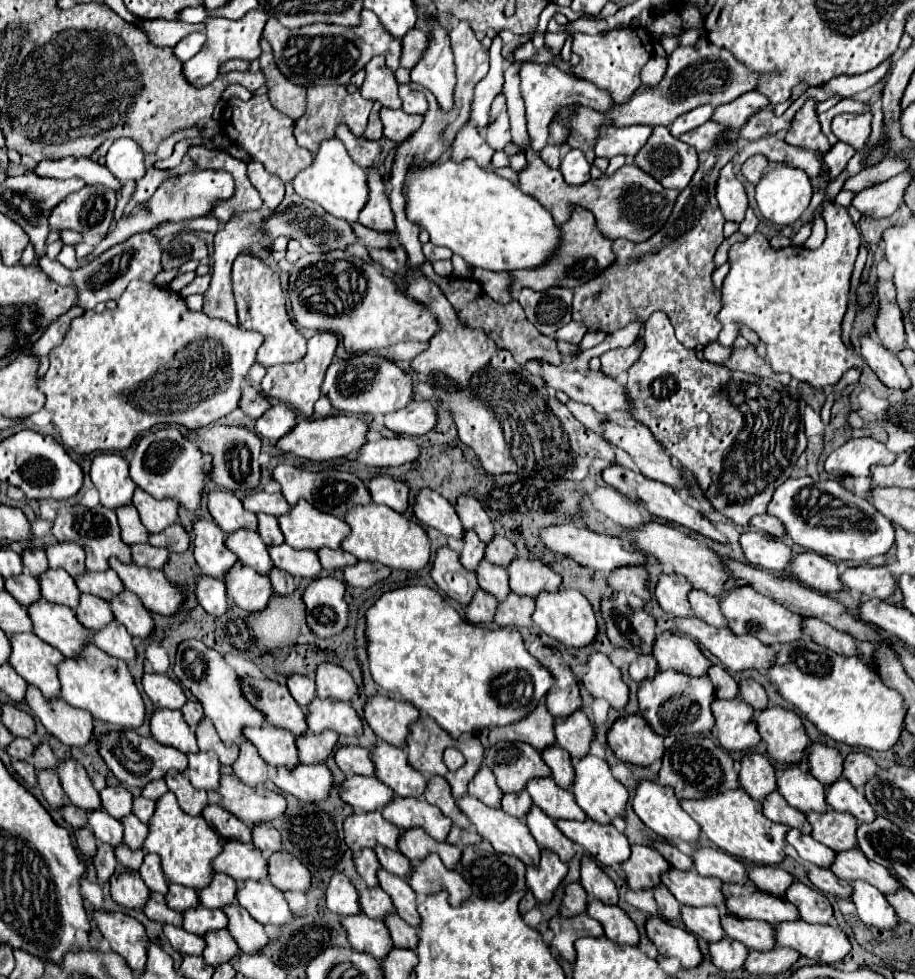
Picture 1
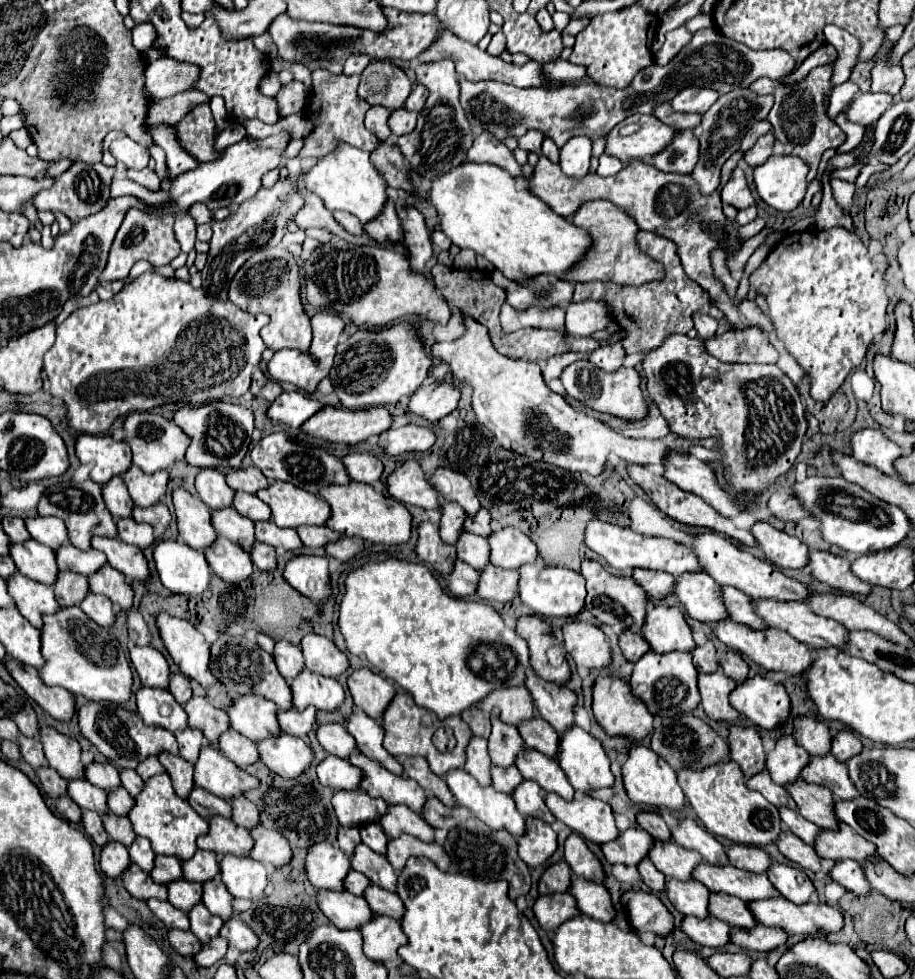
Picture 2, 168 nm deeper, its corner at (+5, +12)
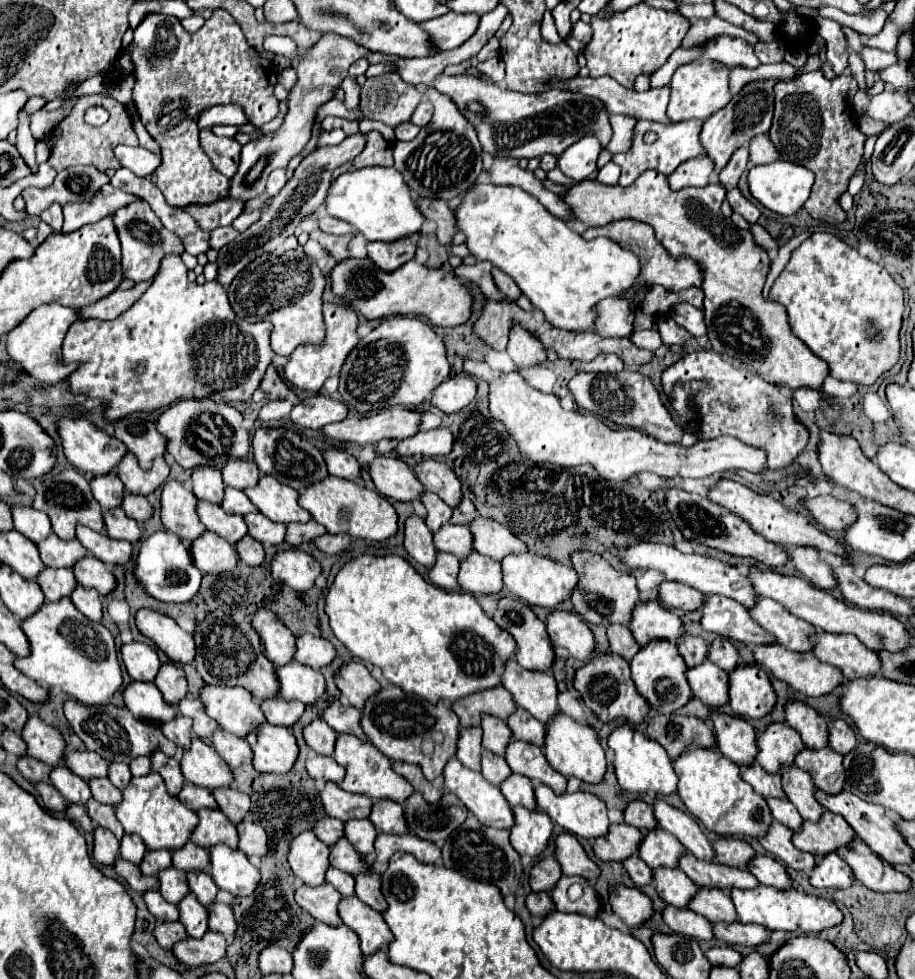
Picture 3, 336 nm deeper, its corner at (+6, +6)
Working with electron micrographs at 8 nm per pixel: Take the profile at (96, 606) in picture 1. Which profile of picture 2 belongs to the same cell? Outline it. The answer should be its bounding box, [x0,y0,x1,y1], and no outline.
[54,572,90,608]

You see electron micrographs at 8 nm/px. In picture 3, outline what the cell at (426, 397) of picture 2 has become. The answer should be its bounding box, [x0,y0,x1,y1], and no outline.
[431,376,477,414]

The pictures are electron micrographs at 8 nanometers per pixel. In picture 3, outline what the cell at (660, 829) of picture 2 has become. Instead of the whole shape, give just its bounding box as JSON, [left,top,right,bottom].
[623,800,657,832]

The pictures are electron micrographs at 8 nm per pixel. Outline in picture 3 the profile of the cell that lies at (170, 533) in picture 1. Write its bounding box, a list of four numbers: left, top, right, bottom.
[121,492,153,522]

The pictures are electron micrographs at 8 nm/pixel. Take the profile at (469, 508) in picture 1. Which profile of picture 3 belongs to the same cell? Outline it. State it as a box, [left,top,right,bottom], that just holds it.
[413,458,461,508]

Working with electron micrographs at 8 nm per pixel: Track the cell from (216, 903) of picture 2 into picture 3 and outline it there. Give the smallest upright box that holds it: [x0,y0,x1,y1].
[187,872,217,906]

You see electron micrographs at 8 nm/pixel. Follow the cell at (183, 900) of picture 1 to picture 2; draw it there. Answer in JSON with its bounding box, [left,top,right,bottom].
[150,856,182,884]

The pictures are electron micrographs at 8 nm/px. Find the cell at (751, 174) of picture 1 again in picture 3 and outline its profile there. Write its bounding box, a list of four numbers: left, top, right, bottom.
[749,134,779,166]

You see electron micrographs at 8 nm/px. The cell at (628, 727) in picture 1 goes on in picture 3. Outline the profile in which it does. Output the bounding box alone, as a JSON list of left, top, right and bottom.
[575,652,649,724]

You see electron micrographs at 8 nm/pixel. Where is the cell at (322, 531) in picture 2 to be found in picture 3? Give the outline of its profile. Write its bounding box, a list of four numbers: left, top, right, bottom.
[285,520,325,546]

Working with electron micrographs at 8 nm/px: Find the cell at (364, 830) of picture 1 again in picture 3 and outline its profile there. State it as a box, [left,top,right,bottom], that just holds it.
[319,782,373,822]

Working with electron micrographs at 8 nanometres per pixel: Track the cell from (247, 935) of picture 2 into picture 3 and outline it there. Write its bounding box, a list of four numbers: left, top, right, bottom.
[207,902,237,938]

